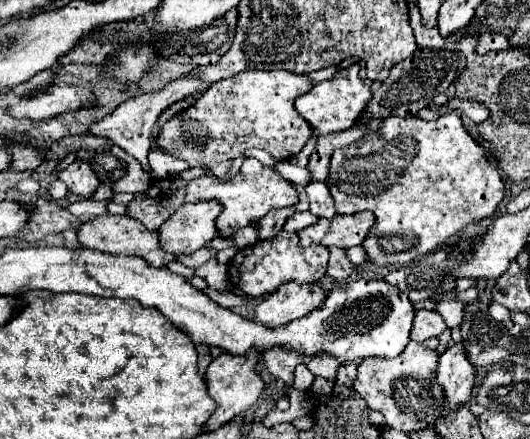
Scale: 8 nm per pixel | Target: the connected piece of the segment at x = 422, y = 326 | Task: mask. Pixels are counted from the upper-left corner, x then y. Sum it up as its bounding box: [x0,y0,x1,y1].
[411,310,447,342]

